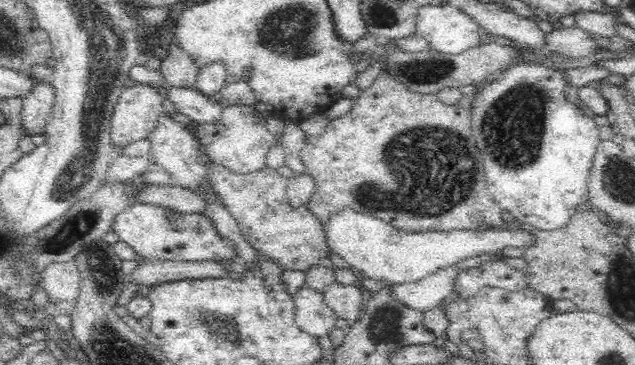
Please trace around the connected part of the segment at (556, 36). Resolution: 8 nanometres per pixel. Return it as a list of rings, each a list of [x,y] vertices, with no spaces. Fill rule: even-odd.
[[[578,26],[569,28],[560,27],[553,30],[548,35],[548,46],[554,48],[554,51],[565,54],[566,58],[586,58],[590,54],[597,54],[600,50],[598,40],[592,36],[592,33],[582,30]]]

